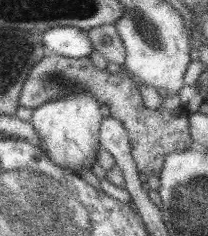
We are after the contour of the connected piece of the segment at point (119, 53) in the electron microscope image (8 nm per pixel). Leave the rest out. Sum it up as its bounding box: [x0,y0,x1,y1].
[86,24,125,66]

